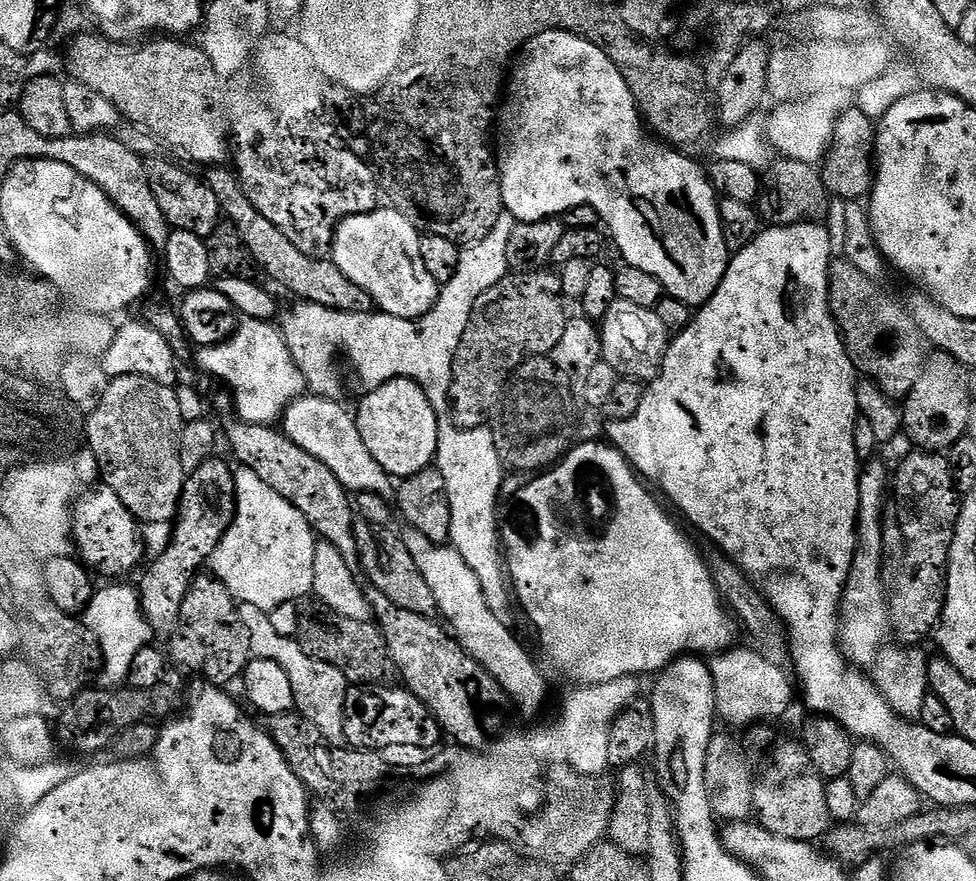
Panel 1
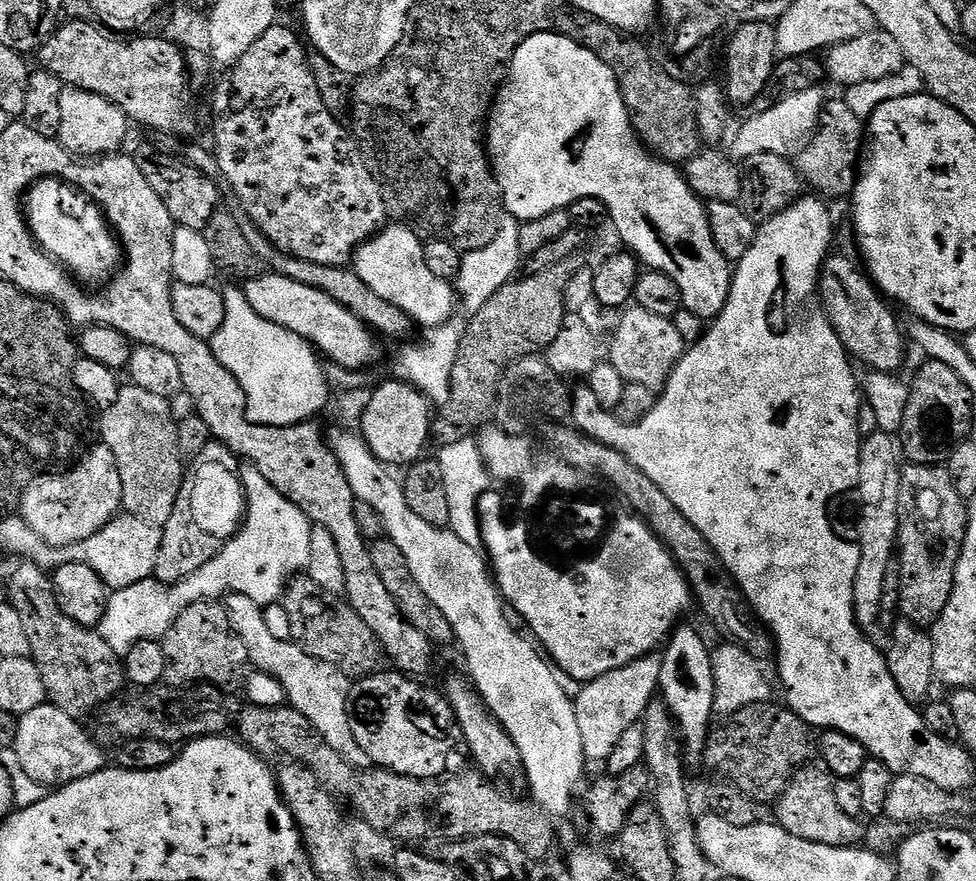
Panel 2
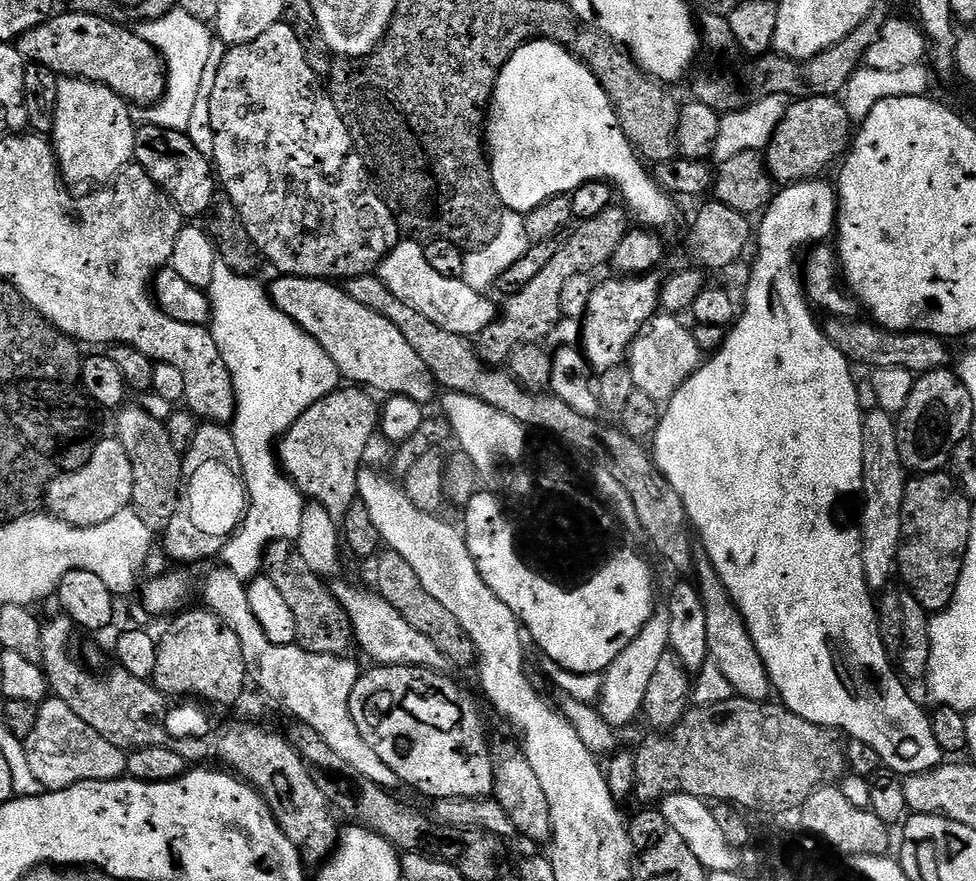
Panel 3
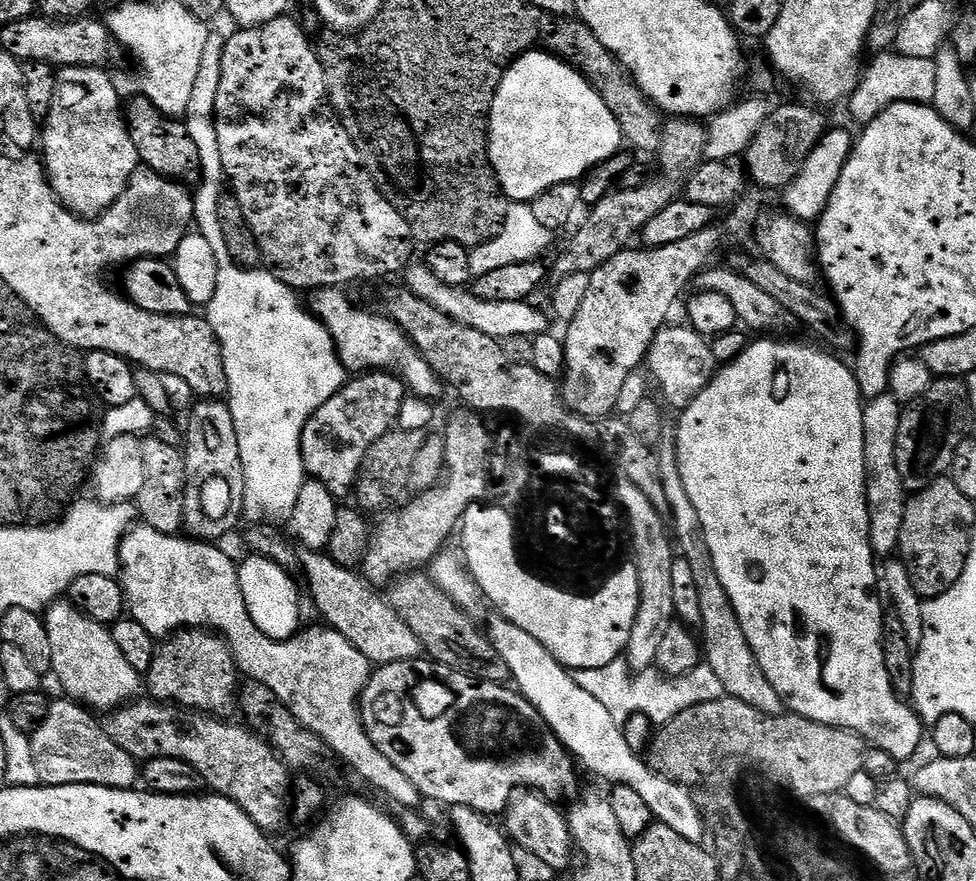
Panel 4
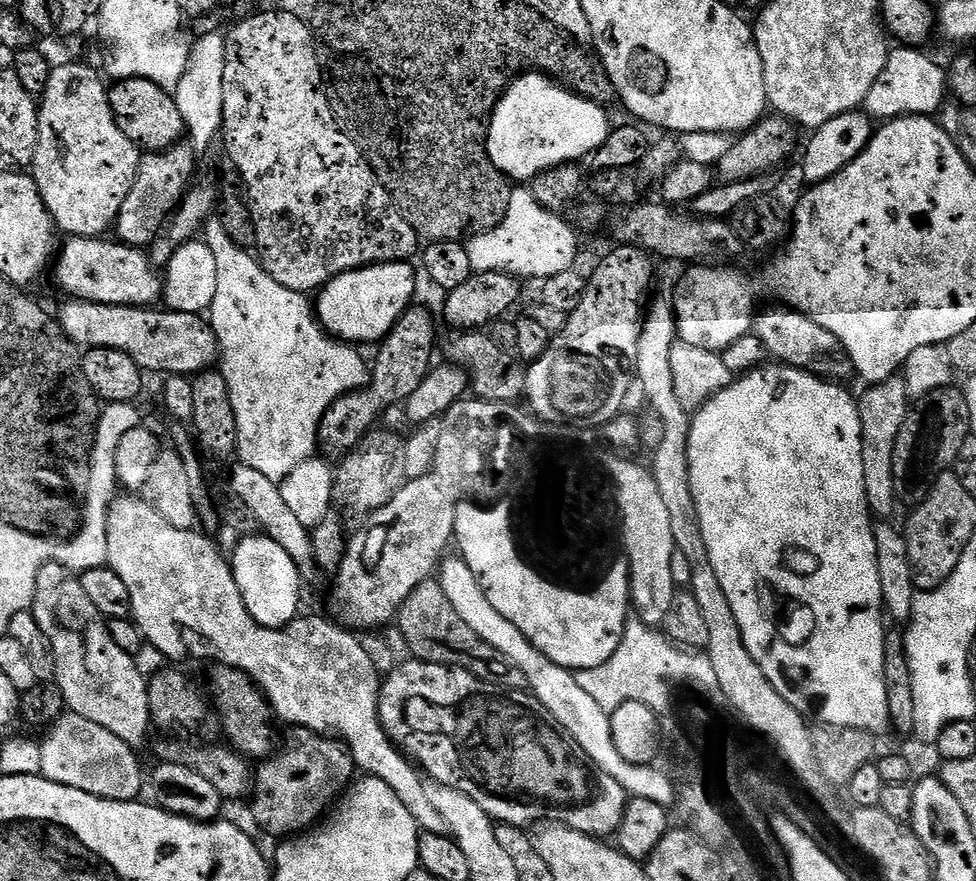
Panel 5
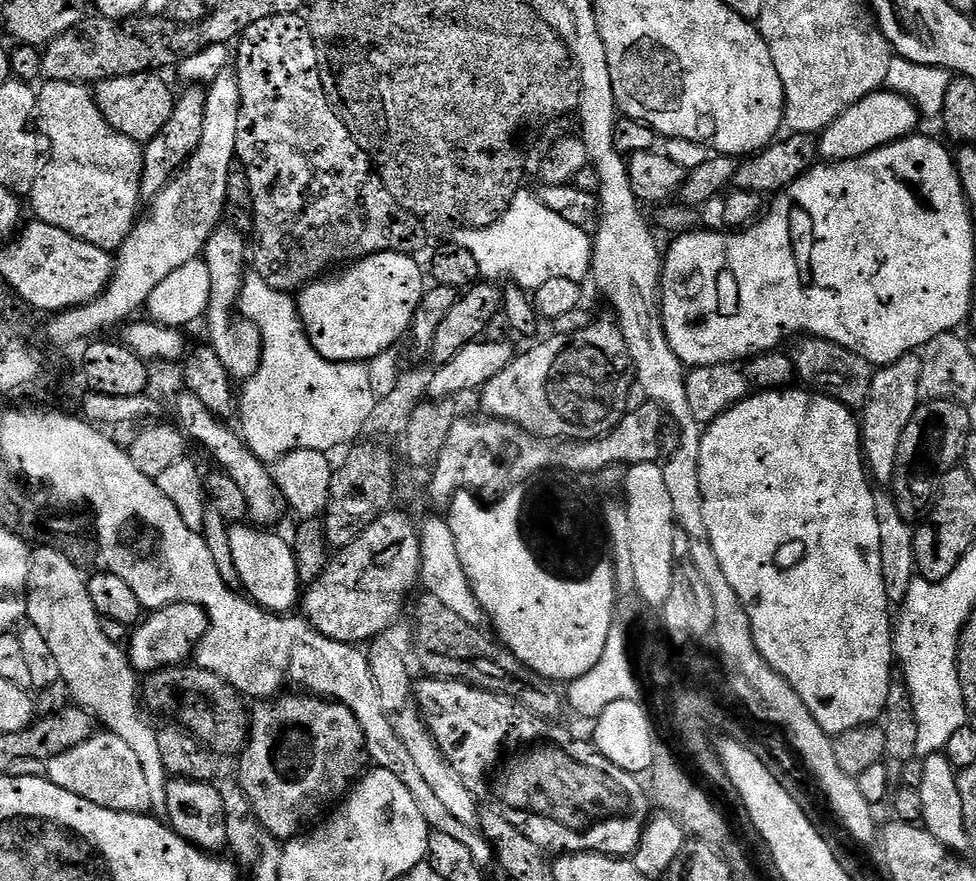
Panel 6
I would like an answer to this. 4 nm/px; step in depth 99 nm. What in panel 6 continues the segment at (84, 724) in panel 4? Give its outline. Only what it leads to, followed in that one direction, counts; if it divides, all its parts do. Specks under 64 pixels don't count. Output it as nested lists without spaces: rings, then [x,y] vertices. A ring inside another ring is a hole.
[[[107,730],[97,731],[86,742],[47,761],[46,778],[54,786],[62,786],[62,790],[70,790],[70,794],[78,794],[78,798],[86,798],[86,802],[94,802],[94,806],[102,806],[106,810],[144,814],[152,807],[150,790],[146,790],[146,777],[142,774],[142,765],[138,763],[134,750],[130,750],[130,746],[122,742],[122,738]]]

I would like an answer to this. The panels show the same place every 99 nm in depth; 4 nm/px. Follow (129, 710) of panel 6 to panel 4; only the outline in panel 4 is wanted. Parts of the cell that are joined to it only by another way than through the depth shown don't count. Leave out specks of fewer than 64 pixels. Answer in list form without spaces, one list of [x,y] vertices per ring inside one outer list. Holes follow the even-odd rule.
[[[70,602],[53,604],[43,613],[43,617],[46,634],[50,638],[52,672],[60,679],[65,697],[89,710],[107,714],[135,701],[141,695],[141,673],[126,662],[111,631],[105,625],[94,622]]]

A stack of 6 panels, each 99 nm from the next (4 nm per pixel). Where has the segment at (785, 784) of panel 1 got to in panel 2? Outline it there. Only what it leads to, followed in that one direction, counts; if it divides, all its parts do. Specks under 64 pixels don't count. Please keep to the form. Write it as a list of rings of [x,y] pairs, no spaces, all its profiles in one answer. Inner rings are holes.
[[[805,766],[792,776],[791,782],[774,806],[776,822],[796,838],[818,842],[822,846],[851,848],[862,840],[859,819],[844,813],[834,799],[836,780],[831,772],[821,767]]]

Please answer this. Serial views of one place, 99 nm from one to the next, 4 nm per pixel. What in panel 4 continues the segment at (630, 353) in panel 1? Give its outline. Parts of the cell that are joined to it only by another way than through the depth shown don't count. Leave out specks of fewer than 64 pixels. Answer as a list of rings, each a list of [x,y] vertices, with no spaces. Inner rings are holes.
[[[690,326],[672,327],[661,328],[652,339],[652,345],[648,347],[646,368],[654,384],[656,379],[656,384],[664,395],[663,403],[668,403],[670,407],[676,408],[675,410],[683,410],[716,377],[718,365],[712,353],[711,343],[699,332]]]

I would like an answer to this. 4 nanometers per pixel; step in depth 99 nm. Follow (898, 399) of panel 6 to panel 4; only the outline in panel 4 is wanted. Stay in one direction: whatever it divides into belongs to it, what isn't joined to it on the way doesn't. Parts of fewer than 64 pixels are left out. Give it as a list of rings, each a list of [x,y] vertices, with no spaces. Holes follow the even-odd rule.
[[[890,394],[871,397],[864,405],[864,453],[868,473],[868,509],[870,510],[870,542],[877,557],[888,558],[900,547],[900,531],[906,503],[902,474],[898,474],[896,439],[902,406]]]

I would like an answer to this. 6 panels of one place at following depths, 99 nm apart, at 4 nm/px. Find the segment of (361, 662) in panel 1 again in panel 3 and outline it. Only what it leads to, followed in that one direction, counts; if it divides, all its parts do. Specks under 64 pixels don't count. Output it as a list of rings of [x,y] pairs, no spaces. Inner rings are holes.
[[[279,540],[267,548],[264,551],[262,572],[270,582],[274,582],[275,588],[289,604],[294,614],[296,643],[301,648],[327,656],[348,656],[353,651],[356,635],[346,610],[342,610],[338,598],[334,598],[325,577],[310,570],[310,565],[302,558],[302,554],[298,554],[293,541]]]

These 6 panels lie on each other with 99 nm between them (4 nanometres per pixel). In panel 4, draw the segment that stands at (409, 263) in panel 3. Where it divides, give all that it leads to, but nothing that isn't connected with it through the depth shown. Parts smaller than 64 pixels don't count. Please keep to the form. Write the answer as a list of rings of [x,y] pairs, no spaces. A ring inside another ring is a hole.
[[[416,262],[407,269],[406,287],[418,298],[422,298],[450,318],[454,322],[462,322],[462,326],[470,326],[474,330],[482,330],[482,334],[490,334],[498,341],[505,340],[511,336],[531,336],[533,338],[545,335],[549,331],[549,313],[535,308],[528,300],[518,302],[486,302],[478,298],[467,288],[455,288],[446,286],[446,282],[438,282],[434,274],[430,274],[428,265],[423,262]],[[417,263],[417,264],[416,264]],[[416,264],[416,265],[415,265]]]

